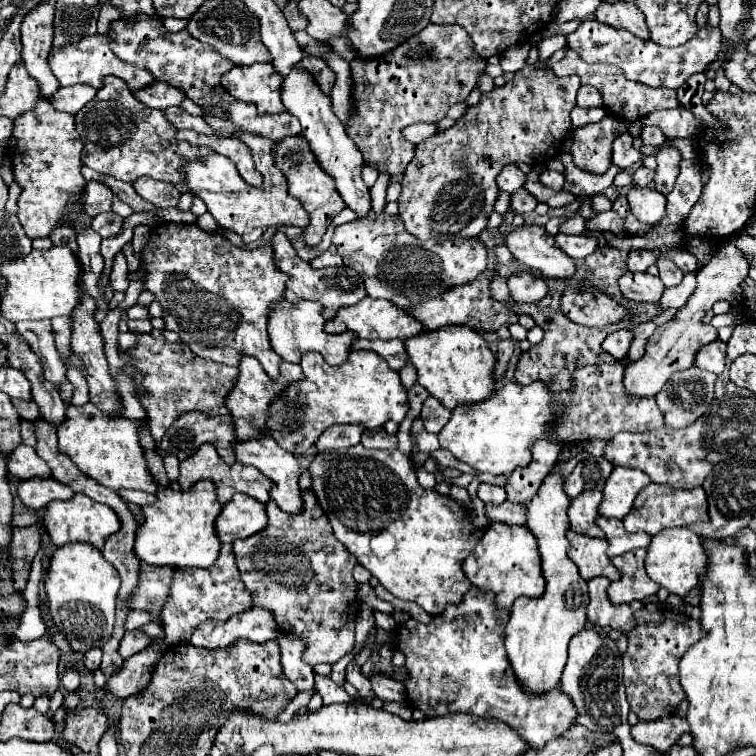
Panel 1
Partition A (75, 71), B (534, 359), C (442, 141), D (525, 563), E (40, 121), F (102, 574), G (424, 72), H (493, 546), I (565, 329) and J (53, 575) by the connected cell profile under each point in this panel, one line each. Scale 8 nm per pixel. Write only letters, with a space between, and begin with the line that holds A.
A
B I
C
D H
E
F J
G

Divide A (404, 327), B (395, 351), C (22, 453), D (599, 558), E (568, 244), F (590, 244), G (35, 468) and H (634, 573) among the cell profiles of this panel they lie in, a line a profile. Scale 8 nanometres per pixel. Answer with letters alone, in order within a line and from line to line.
A
B
C G
D
E F
H

